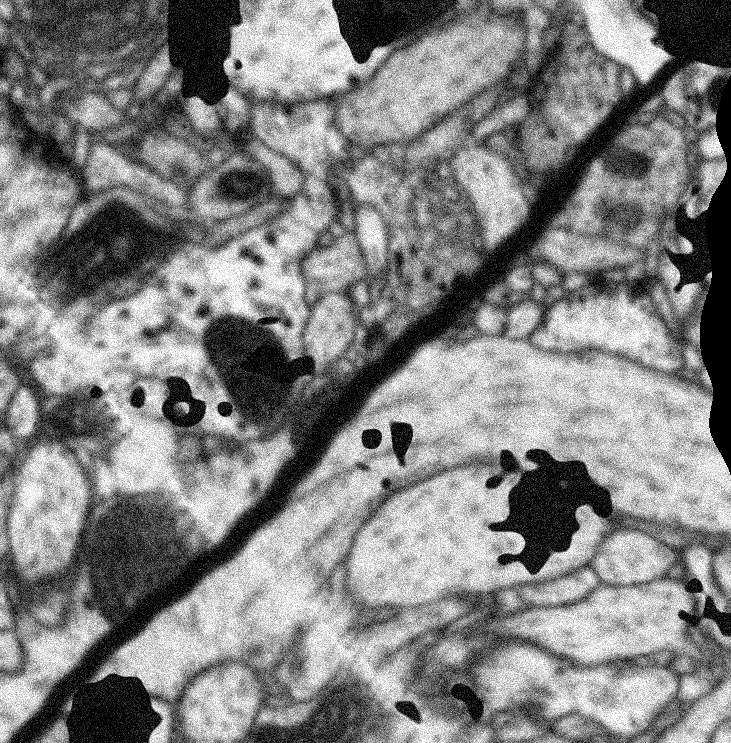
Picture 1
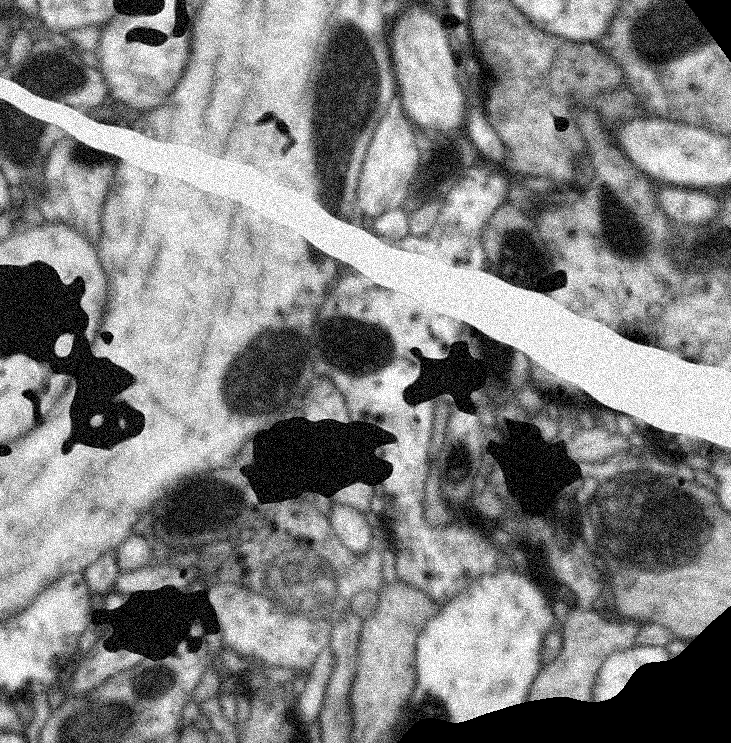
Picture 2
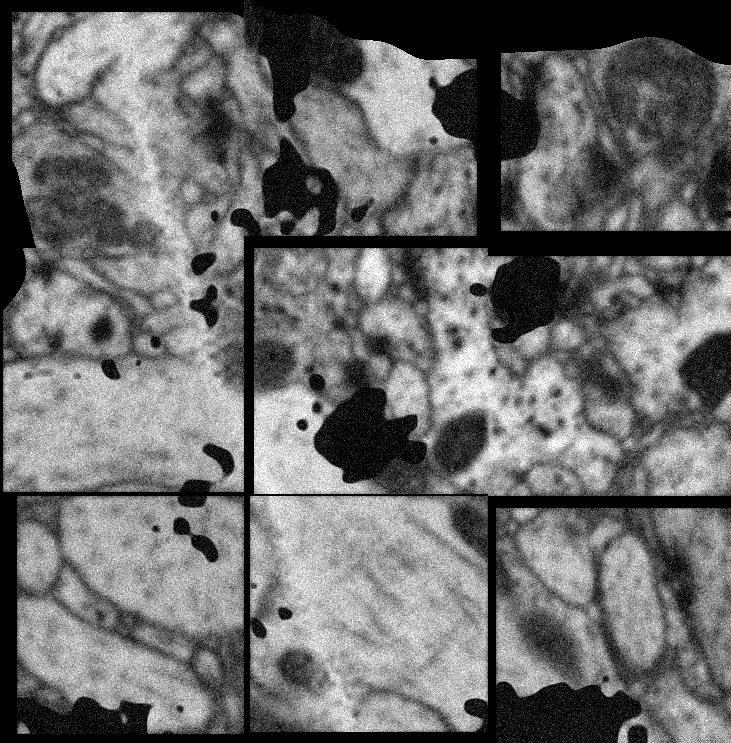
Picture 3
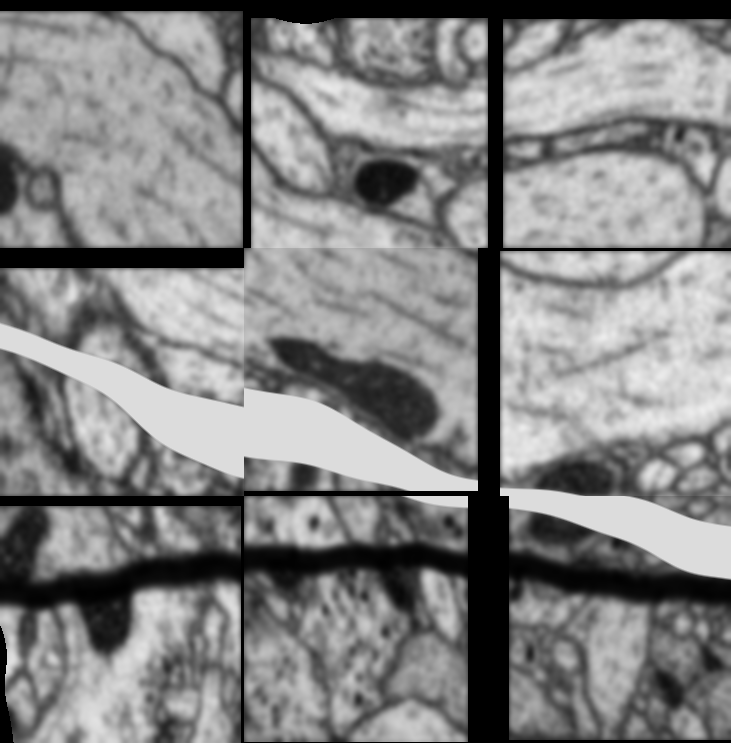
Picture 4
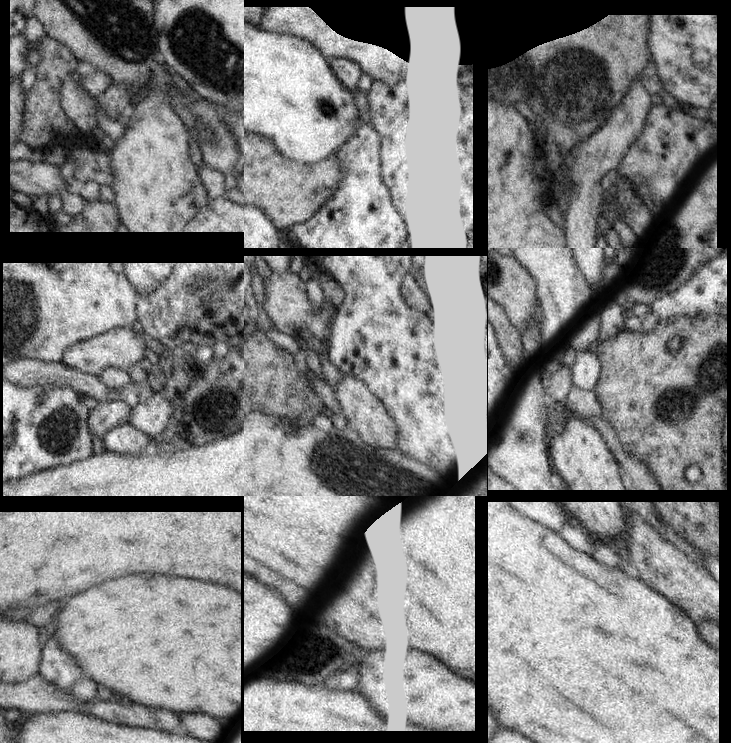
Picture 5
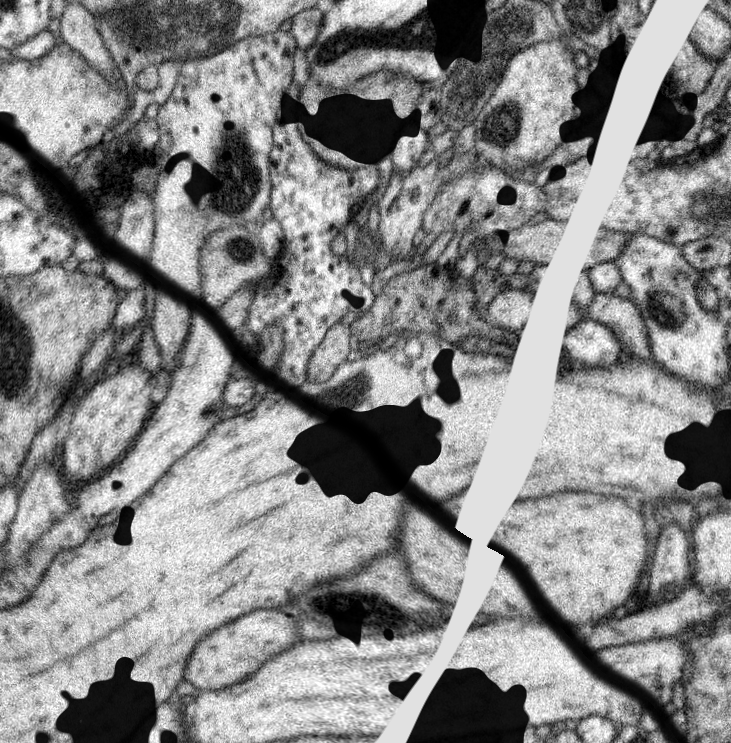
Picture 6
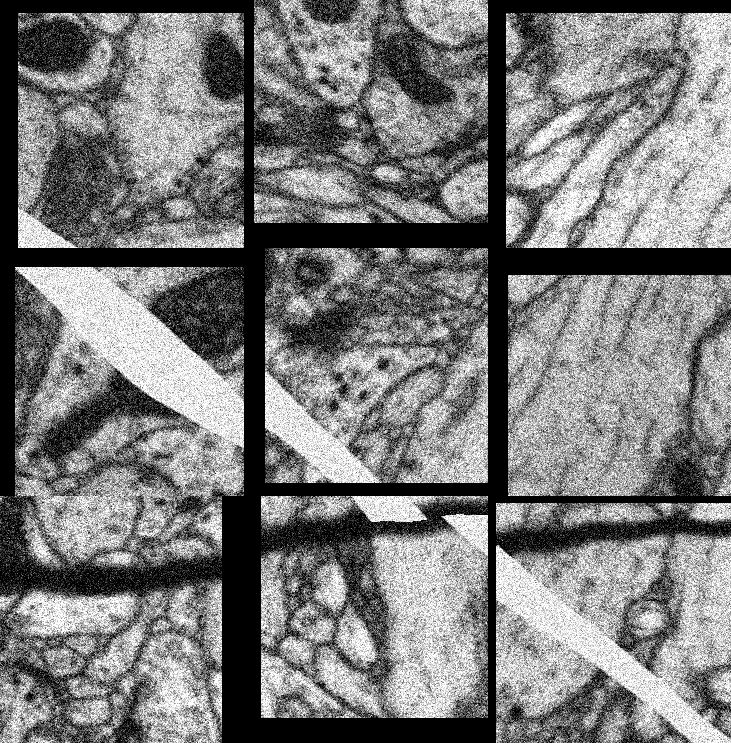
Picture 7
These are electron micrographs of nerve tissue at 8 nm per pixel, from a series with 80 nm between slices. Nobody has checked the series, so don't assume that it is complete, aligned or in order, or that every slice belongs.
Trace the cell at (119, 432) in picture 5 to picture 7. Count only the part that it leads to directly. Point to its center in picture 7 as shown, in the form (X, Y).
(358, 646)

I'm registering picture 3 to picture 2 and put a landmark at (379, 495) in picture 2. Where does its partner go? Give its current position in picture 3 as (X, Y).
(419, 305)

